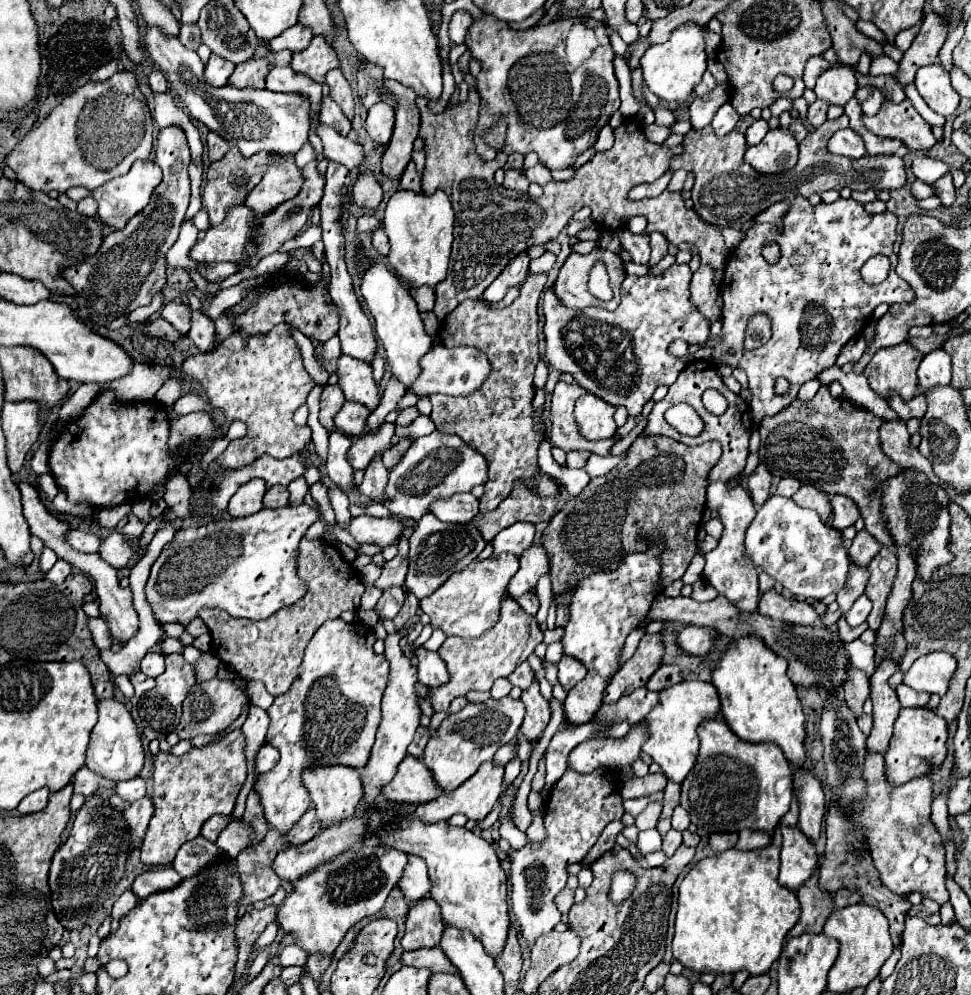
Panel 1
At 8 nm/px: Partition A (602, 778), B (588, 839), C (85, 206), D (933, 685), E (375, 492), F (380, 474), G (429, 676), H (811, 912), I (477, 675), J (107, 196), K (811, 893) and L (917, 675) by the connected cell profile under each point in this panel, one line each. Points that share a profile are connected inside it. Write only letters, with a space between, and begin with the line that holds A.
A B
C
D L
E F
G
H K
I
J

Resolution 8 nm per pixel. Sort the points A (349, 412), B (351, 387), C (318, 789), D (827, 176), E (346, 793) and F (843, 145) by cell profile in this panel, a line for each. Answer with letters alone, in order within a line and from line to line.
A
B
C E
D
F

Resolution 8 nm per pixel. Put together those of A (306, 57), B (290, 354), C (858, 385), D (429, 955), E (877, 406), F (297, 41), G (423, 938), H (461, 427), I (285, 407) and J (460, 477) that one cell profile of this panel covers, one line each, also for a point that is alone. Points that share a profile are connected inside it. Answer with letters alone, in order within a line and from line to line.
A
B I
C E
D
F
G
H
J

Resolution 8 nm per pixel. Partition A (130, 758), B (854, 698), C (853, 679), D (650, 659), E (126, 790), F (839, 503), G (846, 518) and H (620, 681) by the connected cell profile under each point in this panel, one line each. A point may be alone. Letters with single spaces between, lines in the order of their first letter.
A
B C
D H
E
F G

